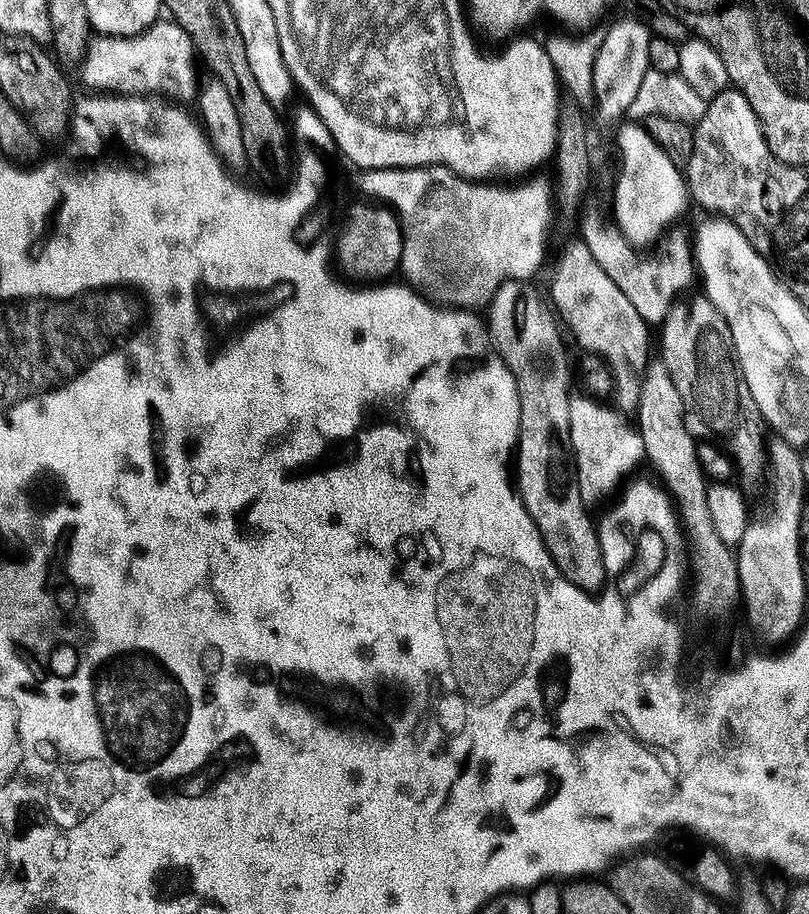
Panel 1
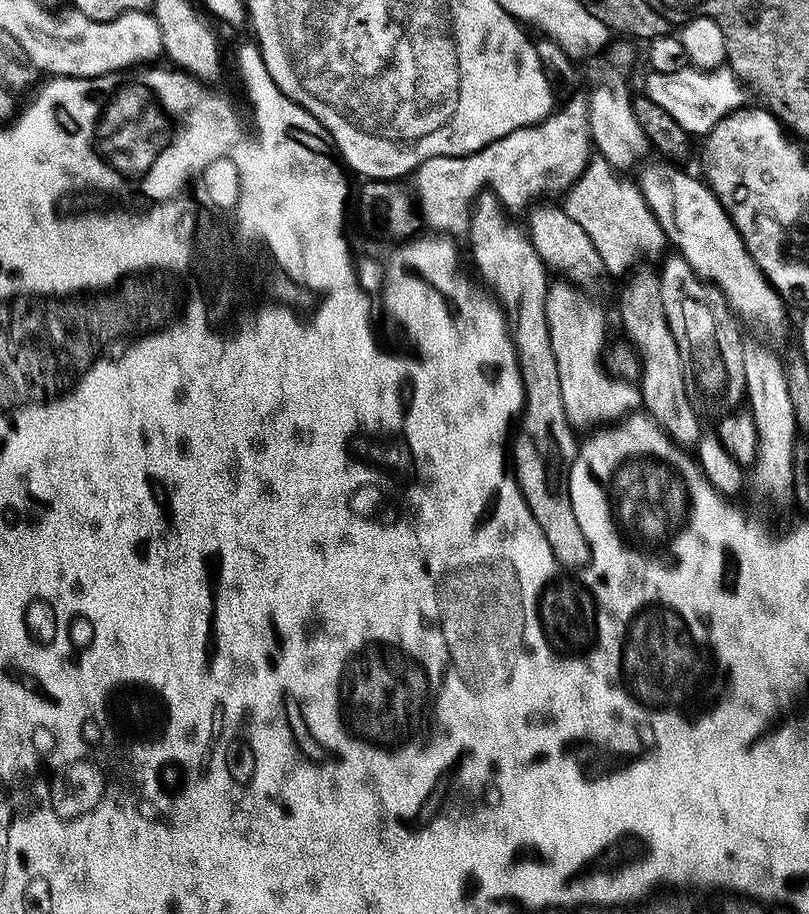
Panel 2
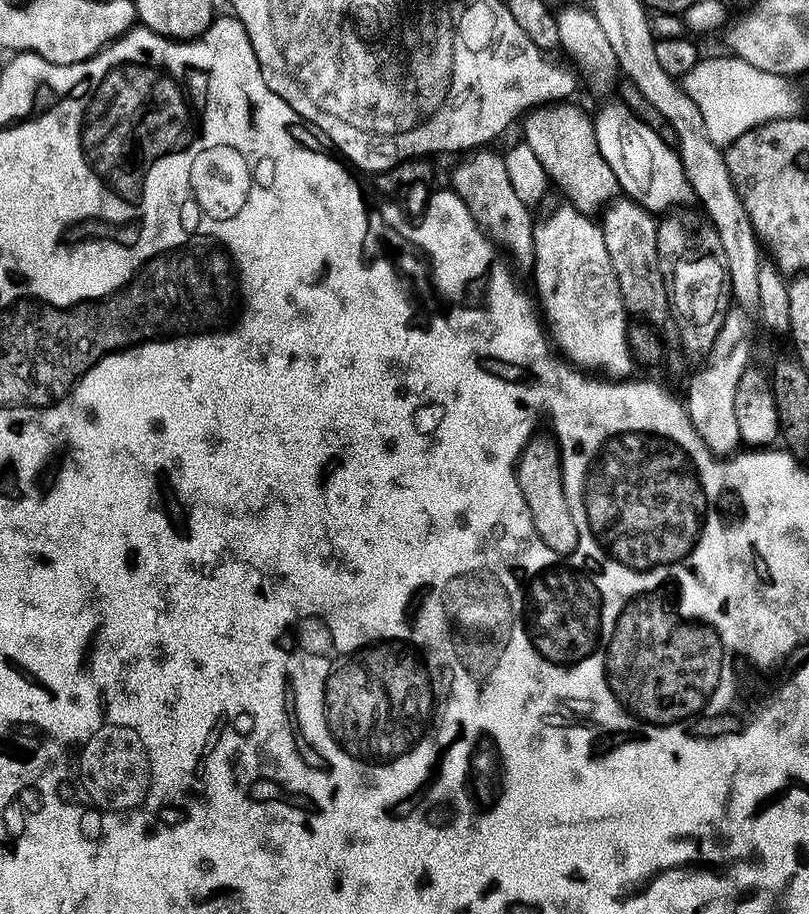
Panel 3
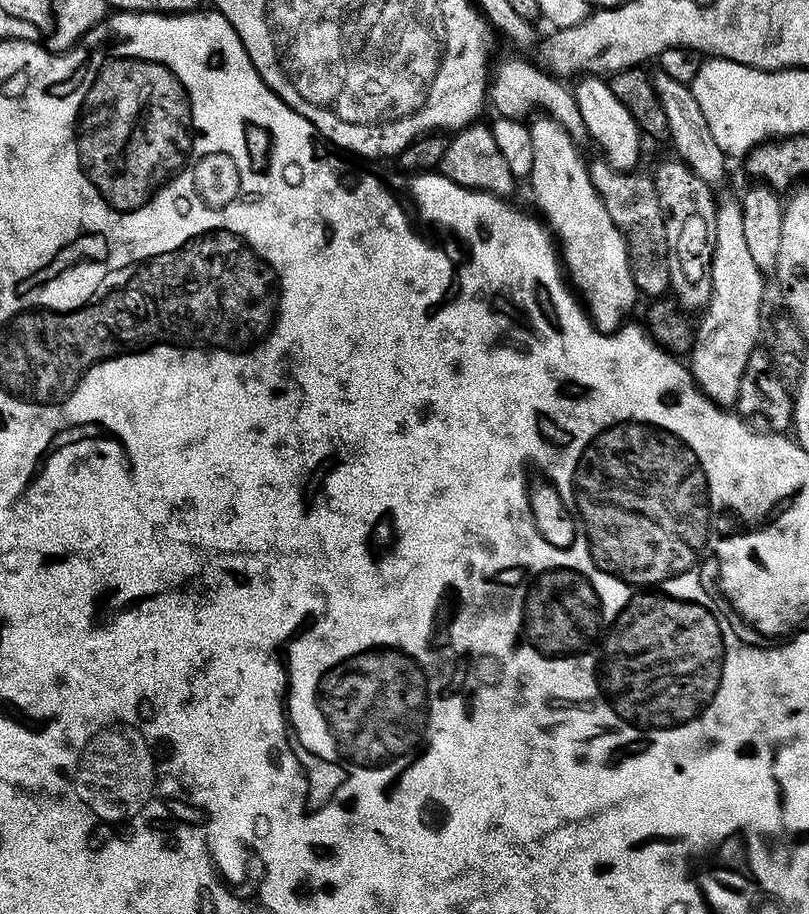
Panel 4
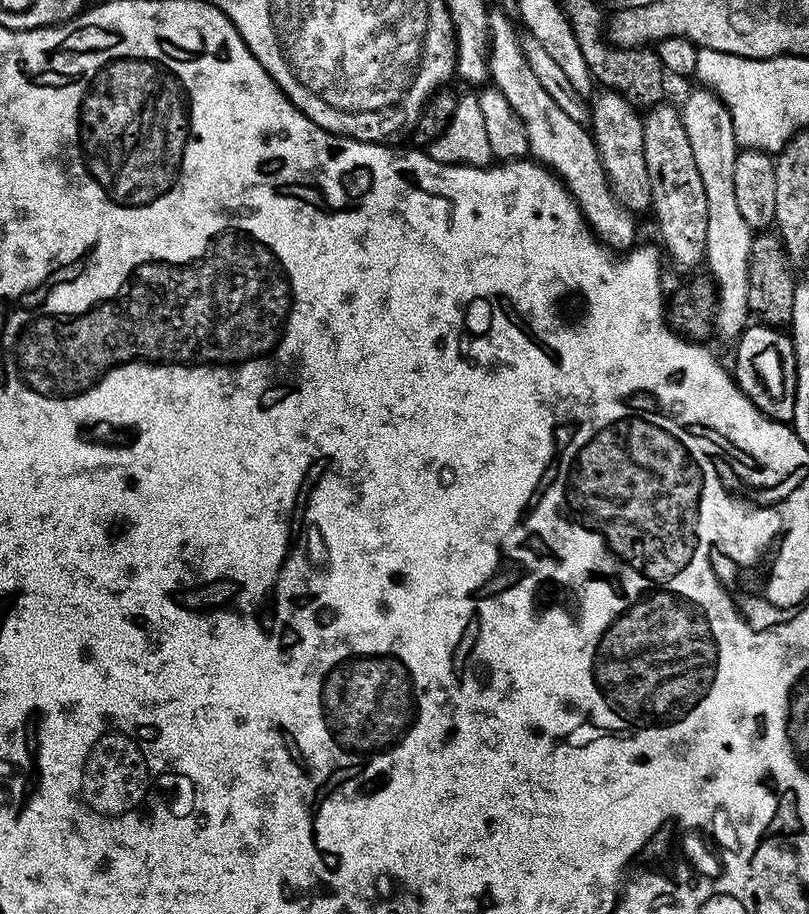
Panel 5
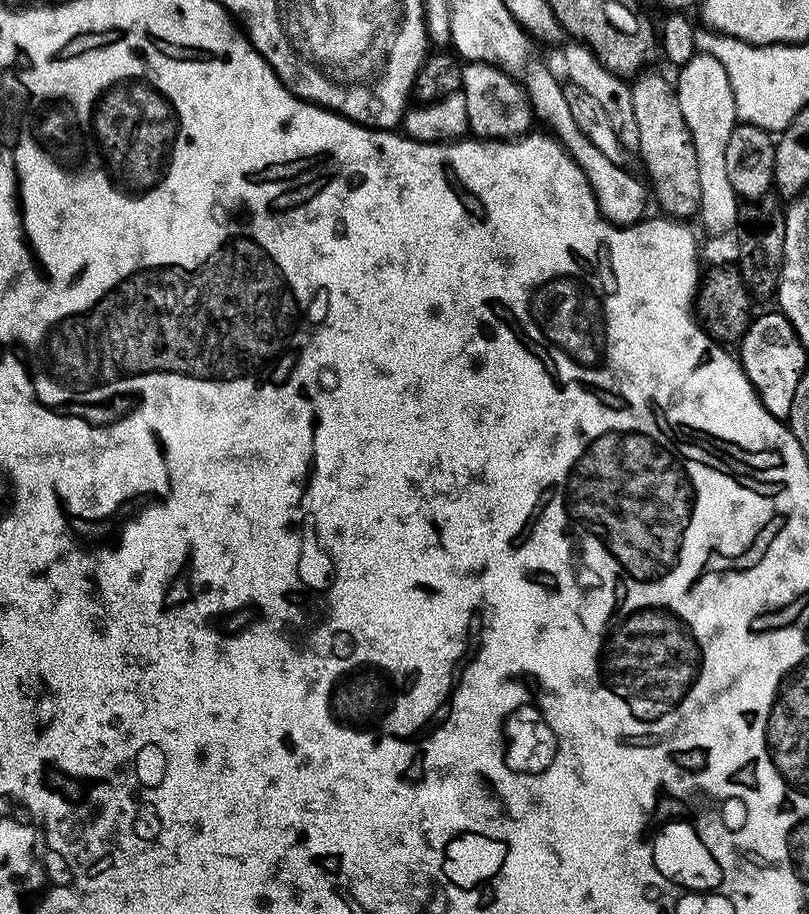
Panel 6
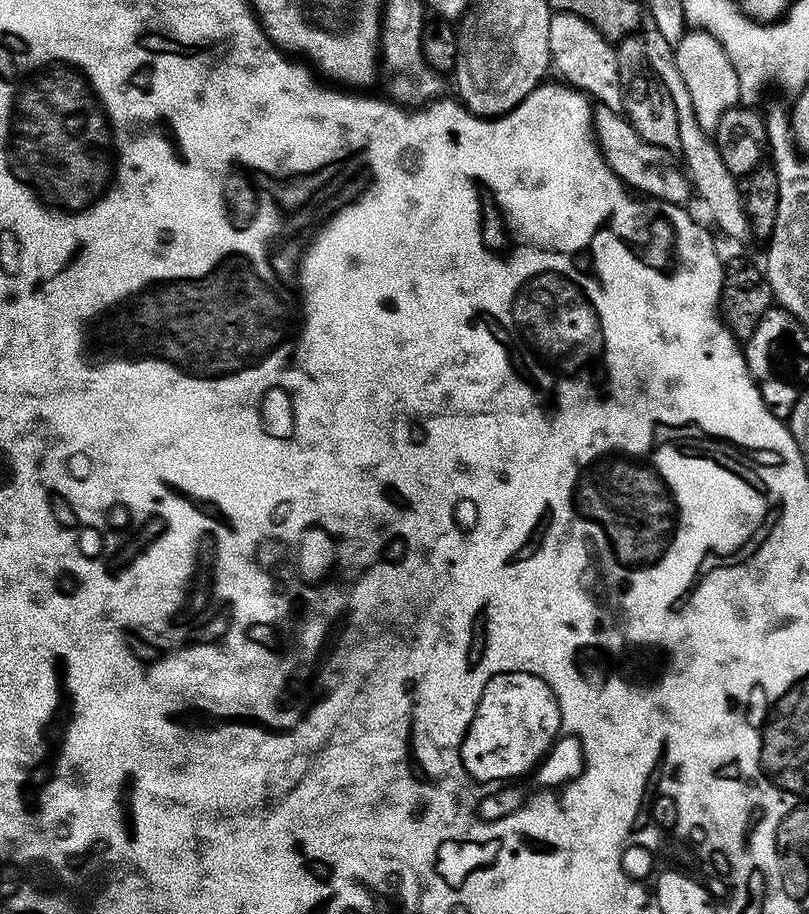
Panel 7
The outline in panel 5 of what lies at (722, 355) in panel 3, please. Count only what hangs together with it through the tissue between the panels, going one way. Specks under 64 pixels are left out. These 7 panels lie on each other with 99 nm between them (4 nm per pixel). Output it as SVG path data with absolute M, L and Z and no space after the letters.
M696 86L685 98L684 108L681 107L679 113L684 122L686 138L690 138L690 150L694 150L694 163L698 165L702 186L706 189L704 258L707 271L716 282L716 332L732 342L750 324L746 290L748 259L754 235L746 218L742 218L734 195L734 162L738 151L734 122L730 122L730 110L726 110L716 93L704 86Z

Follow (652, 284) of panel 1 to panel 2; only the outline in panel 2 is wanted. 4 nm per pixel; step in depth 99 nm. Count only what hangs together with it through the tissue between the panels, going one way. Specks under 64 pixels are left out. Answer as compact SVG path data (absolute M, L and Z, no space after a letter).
M589 160L584 172L563 193L562 207L565 214L574 218L582 230L586 230L586 238L594 242L594 250L598 250L598 258L602 258L604 272L624 278L641 261L648 262L651 256L658 255L666 248L666 237L639 187L633 181L631 184L628 180L622 180L620 176L621 173L612 168L608 160Z

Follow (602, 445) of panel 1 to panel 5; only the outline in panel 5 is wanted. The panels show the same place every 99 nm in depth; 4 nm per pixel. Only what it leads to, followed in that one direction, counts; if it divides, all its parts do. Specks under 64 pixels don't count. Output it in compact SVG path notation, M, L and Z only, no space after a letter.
M493 11L488 18L488 30L490 33L490 47L488 50L488 72L491 83L514 106L514 114L522 118L522 126L526 126L526 138L528 139L528 151L531 159L537 164L543 164L560 177L568 193L576 200L584 220L589 228L596 234L597 240L608 245L613 250L628 250L637 243L636 240L636 220L633 213L625 210L618 202L618 198L612 193L612 187L608 185L608 179L604 173L604 167L600 161L600 155L596 149L596 143L592 141L591 131L585 125L574 122L574 118L569 118L565 112L558 107L558 102L546 94L545 88L538 82L534 70L530 70L530 62L524 53L524 46L521 37L516 37L516 32L512 29L512 24L502 13Z

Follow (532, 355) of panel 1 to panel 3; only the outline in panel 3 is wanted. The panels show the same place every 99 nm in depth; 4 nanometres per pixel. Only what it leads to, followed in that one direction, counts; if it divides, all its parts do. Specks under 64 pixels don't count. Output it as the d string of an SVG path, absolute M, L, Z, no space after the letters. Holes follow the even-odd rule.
M472 150L457 159L460 161L457 162L456 169L452 172L451 191L455 192L458 198L462 198L462 202L476 220L476 225L491 240L496 241L497 245L517 265L520 263L524 270L531 269L534 258L534 230L536 229L534 215L532 216L533 209L526 202L522 202L522 198L518 198L518 193L514 191L514 185L510 182L510 174L506 174L506 162L503 155L499 151L497 153L488 151L492 150ZM533 435L527 446L520 452L516 461L516 481L526 498L528 513L534 530L542 542L559 556L569 556L578 546L578 526L572 517L572 507L564 493L564 466L560 454L560 445L551 435Z

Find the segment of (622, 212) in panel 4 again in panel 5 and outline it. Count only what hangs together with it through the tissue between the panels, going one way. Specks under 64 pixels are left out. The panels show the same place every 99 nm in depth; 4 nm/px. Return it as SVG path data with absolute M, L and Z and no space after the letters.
M607 90L591 101L592 119L590 131L592 141L600 155L608 185L622 207L633 214L648 212L652 207L650 174L646 170L646 146L644 145L644 122L641 113L626 102L617 92Z

